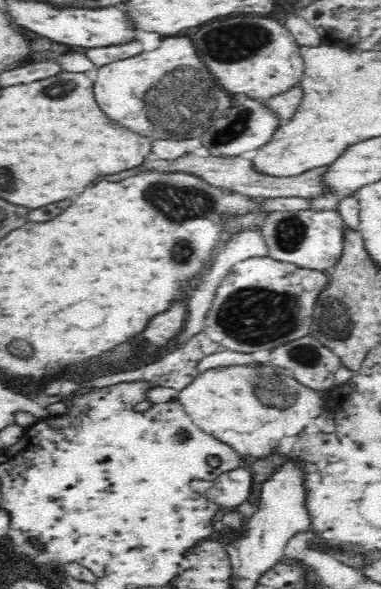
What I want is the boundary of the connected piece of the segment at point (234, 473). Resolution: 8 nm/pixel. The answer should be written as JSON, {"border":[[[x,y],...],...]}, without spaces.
{"border":[[[247,467],[237,468],[217,475],[215,479],[193,481],[193,491],[201,497],[220,505],[222,509],[236,509],[247,502],[251,491],[251,475]]]}

